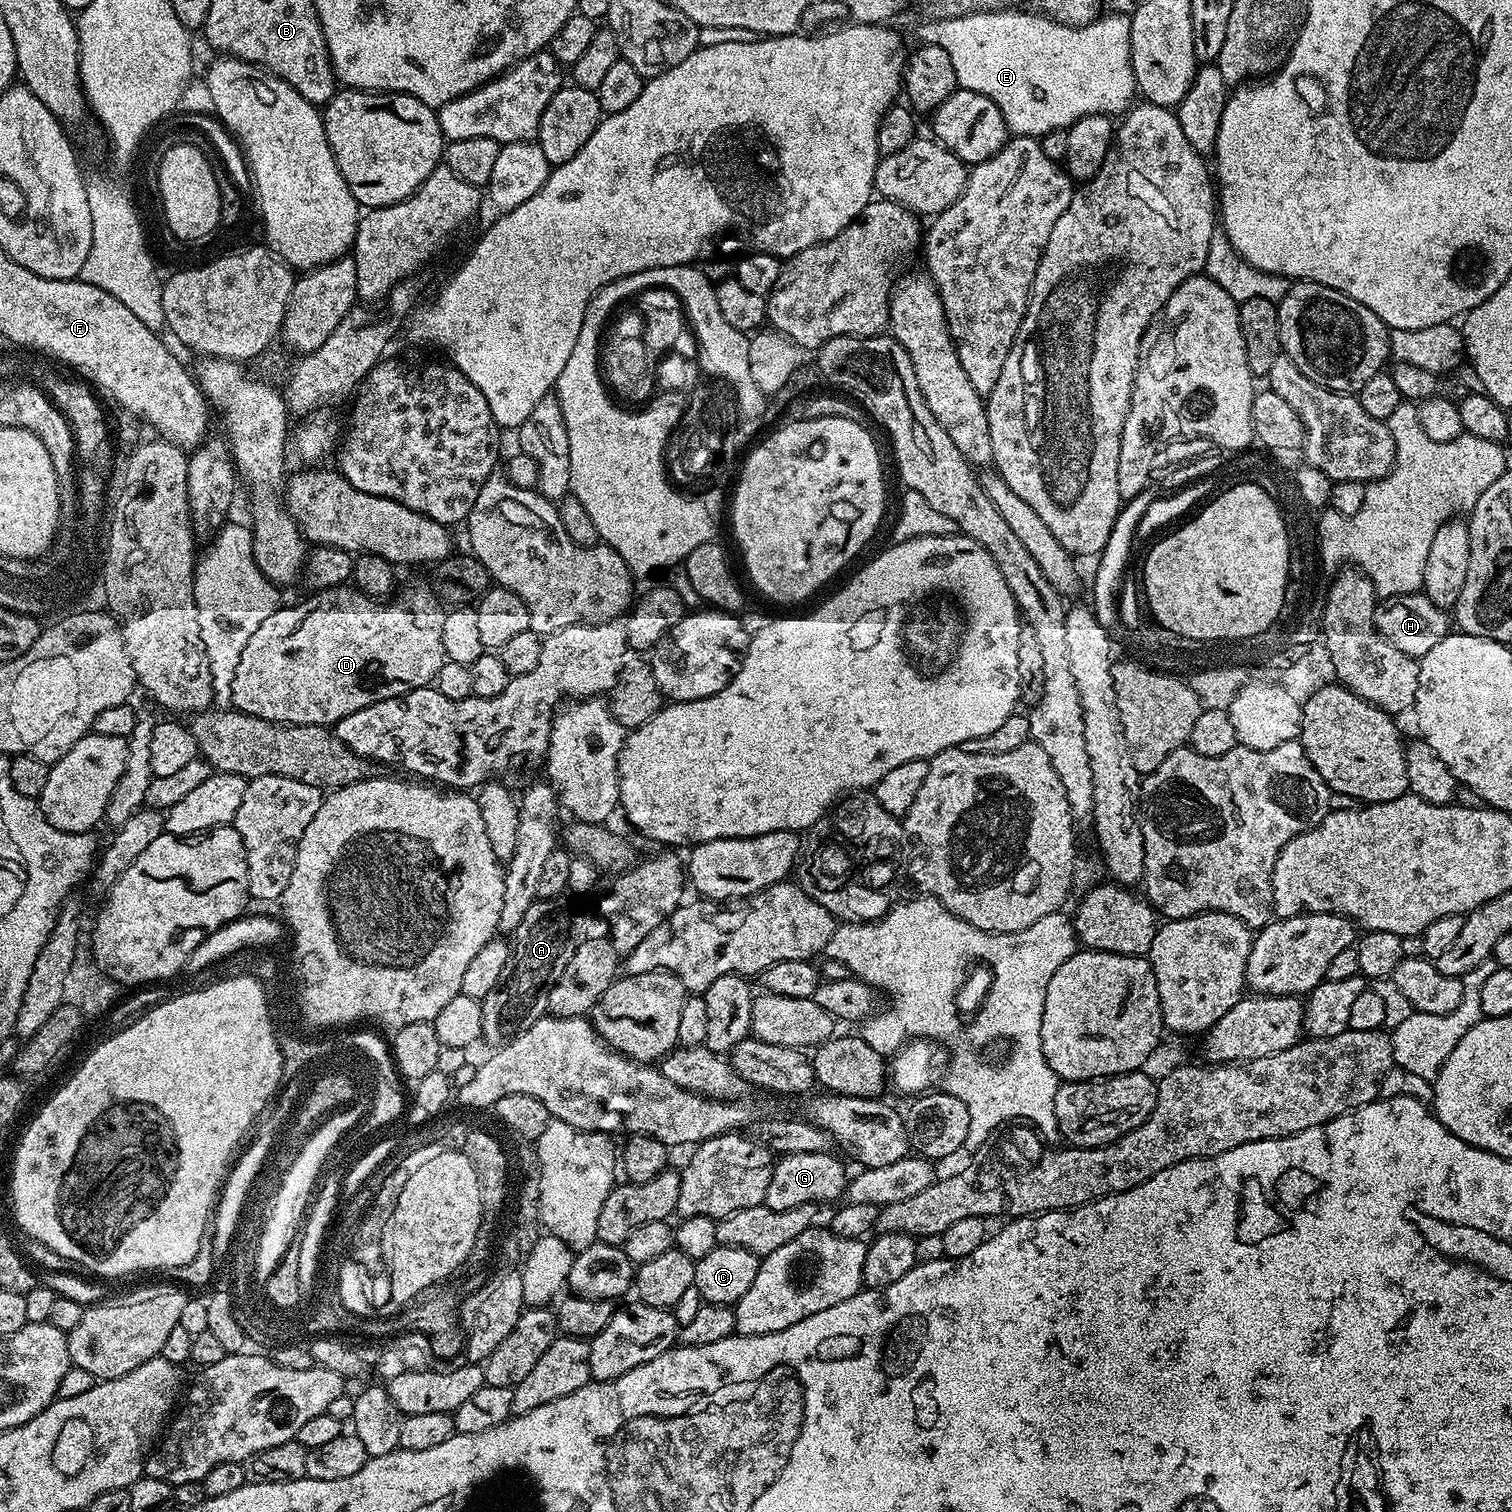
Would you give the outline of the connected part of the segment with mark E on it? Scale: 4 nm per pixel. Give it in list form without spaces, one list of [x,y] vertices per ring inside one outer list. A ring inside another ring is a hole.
[[[1035,10],[1014,11],[979,12],[953,20],[938,20],[939,30],[934,34],[936,40],[942,41],[942,50],[950,54],[957,85],[986,94],[986,98],[998,106],[1002,118],[1006,118],[1009,133],[1039,138],[1059,128],[1067,130],[1086,115],[1116,118],[1133,107],[1138,89],[1130,54],[1132,21],[1125,13],[1124,16],[1120,12],[1109,16],[1107,13],[1092,24],[1071,28]]]

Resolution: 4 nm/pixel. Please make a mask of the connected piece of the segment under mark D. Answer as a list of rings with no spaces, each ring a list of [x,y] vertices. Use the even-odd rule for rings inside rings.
[[[337,586],[322,588],[311,593],[312,600],[304,600],[293,608],[281,606],[277,608],[254,635],[250,642],[242,646],[242,659],[238,662],[238,670],[234,670],[234,686],[232,687],[232,708],[257,716],[263,720],[270,720],[274,724],[322,724],[335,726],[346,714],[354,714],[354,710],[366,710],[366,706],[374,706],[374,702],[382,702],[386,698],[405,696],[419,688],[427,688],[435,681],[438,670],[442,670],[445,662],[444,647],[442,646],[442,622],[444,621],[445,605],[436,599],[431,587],[408,588],[397,598],[380,599],[368,596],[355,586]]]

